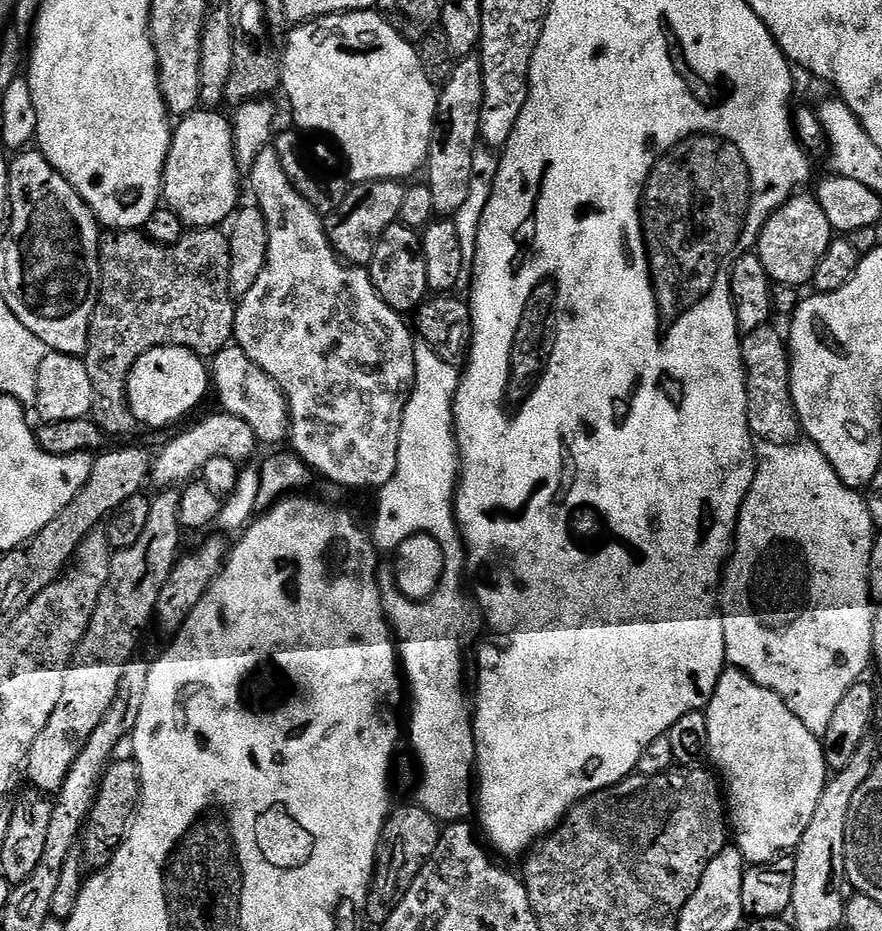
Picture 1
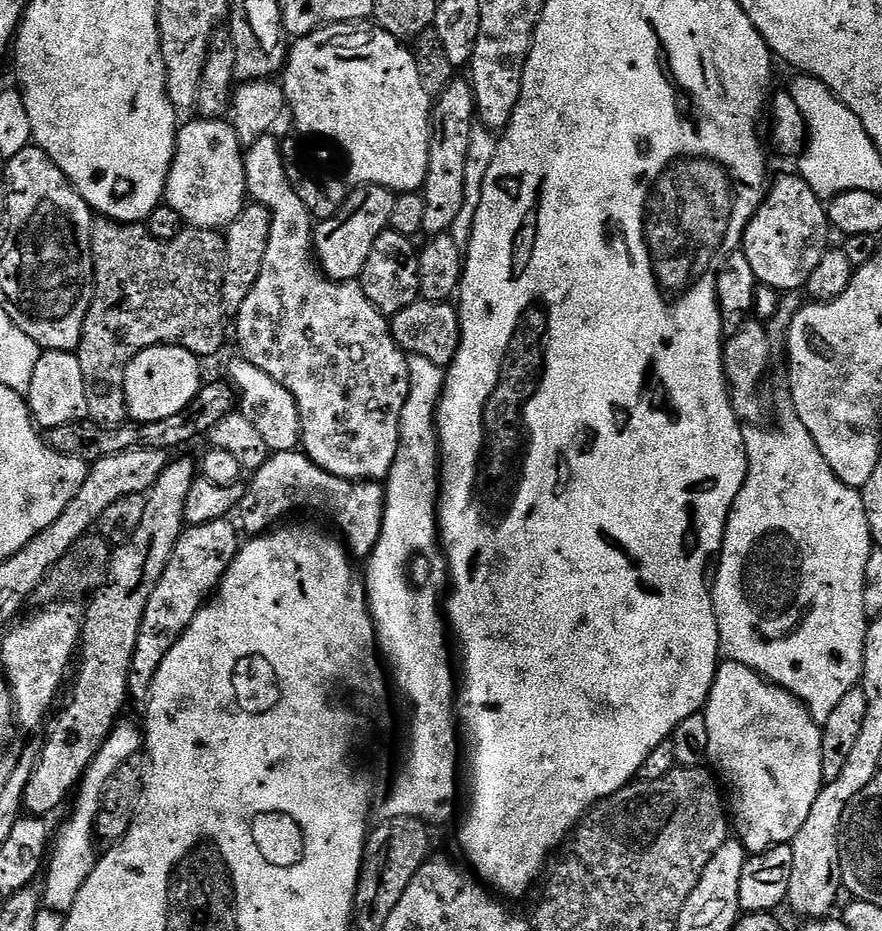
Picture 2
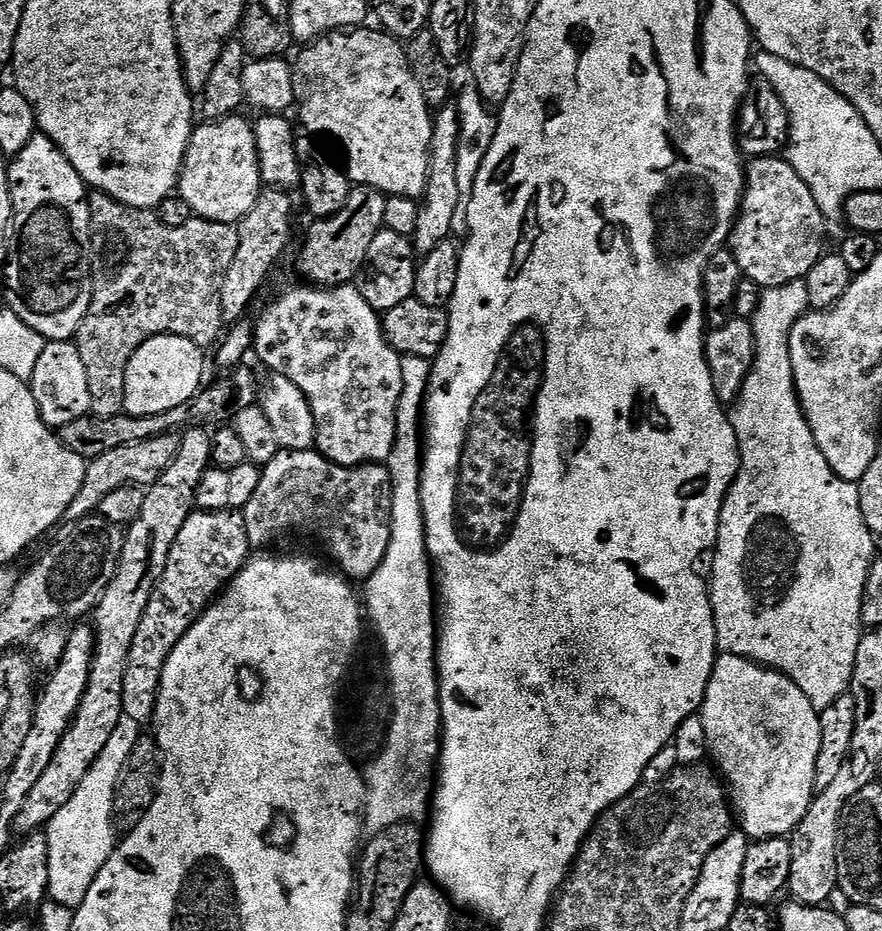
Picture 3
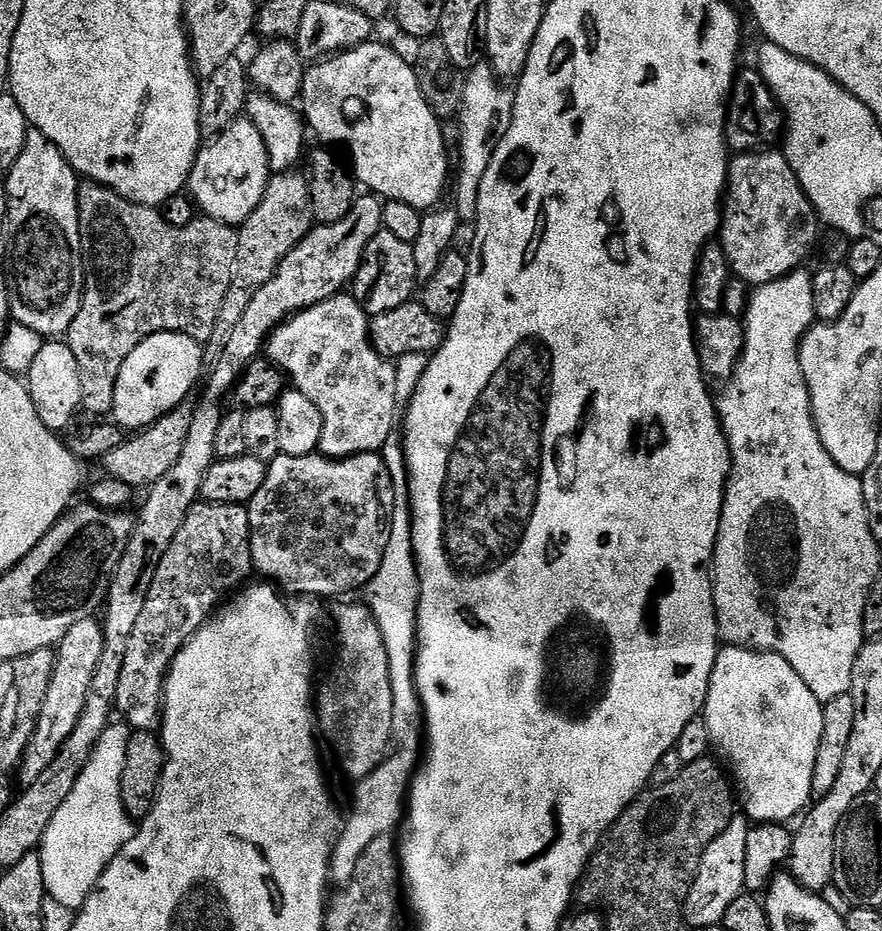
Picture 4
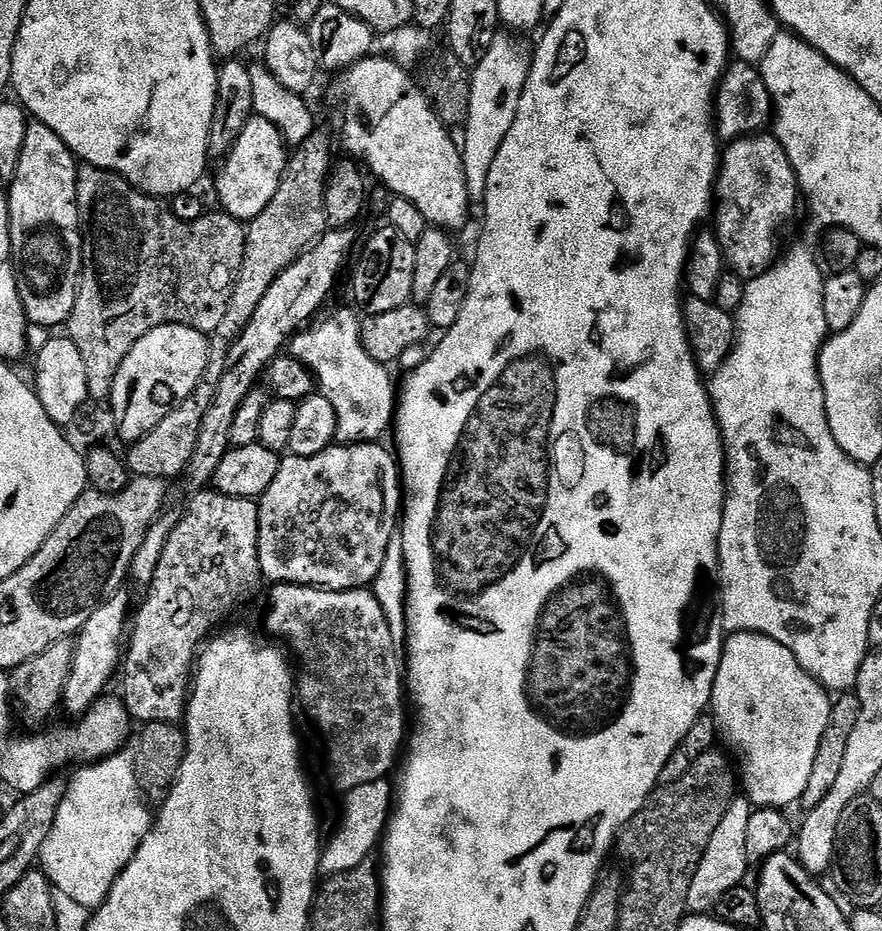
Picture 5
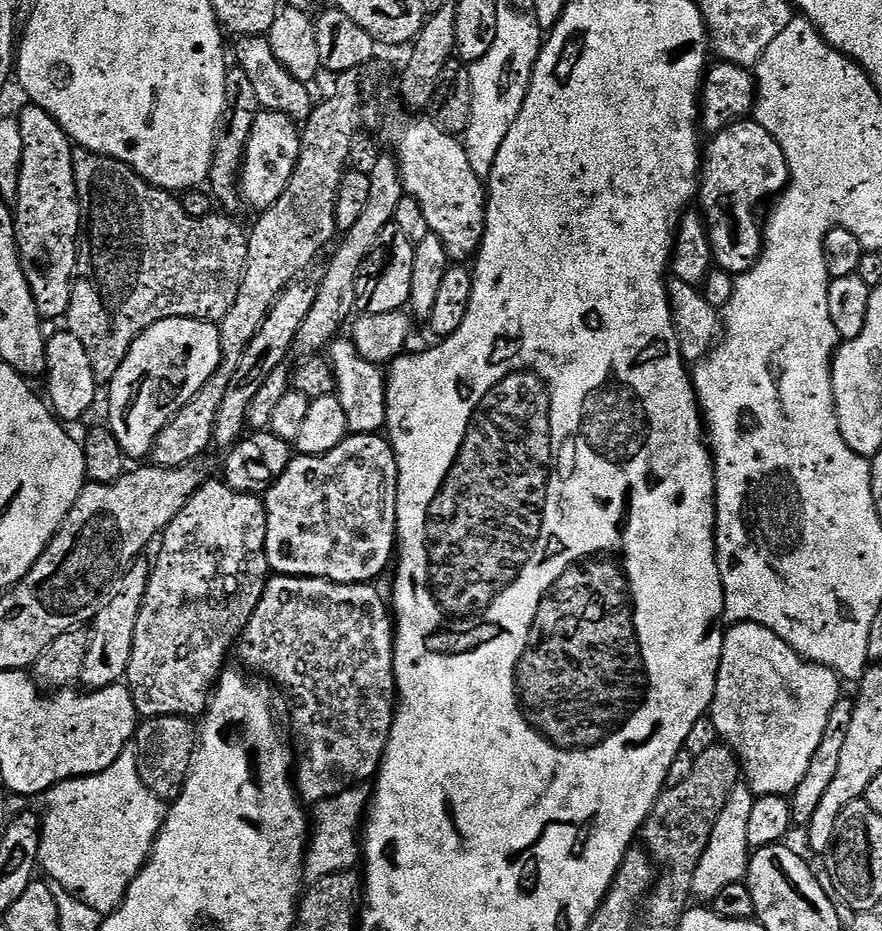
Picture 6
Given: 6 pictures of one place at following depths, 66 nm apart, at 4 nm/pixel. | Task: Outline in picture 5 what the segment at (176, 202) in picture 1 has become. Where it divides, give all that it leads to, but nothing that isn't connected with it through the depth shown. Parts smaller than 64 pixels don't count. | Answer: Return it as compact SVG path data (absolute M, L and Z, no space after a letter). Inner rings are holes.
M252 115L246 122L242 134L219 161L220 169L216 172L216 196L220 199L219 207L228 215L241 222L251 222L270 206L270 198L278 194L282 174L288 168L289 145L285 144L278 126L266 122L266 118Z

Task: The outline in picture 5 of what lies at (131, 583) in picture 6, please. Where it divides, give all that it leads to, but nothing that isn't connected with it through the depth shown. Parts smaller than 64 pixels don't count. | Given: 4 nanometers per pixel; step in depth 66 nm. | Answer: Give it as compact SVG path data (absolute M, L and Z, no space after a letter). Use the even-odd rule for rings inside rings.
M127 591L116 592L111 598L101 602L86 618L83 628L75 637L76 653L74 662L70 670L70 678L64 687L64 697L62 699L63 711L68 711L72 718L79 718L87 712L91 706L101 696L105 695L108 683L112 680L112 675L117 675L122 664L122 649L126 644L126 629L130 624L130 608L128 612Z

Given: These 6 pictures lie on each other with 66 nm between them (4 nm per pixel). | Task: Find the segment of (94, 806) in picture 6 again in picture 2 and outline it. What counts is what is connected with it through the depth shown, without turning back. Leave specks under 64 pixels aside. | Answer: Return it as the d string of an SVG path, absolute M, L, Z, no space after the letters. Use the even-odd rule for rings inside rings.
M124 718L117 723L112 733L106 738L102 750L98 750L94 762L90 762L90 766L74 796L76 809L73 810L72 817L61 826L60 833L57 836L55 833L54 843L50 848L50 859L47 861L46 875L42 880L43 907L49 908L52 912L66 914L75 906L78 890L82 890L86 878L91 874L98 859L97 841L94 837L97 835L97 820L104 803L106 786L110 782L110 778L114 778L117 770L123 764L129 763L133 759L131 756L136 751L139 753L141 748L141 729L137 725L135 728L127 718Z

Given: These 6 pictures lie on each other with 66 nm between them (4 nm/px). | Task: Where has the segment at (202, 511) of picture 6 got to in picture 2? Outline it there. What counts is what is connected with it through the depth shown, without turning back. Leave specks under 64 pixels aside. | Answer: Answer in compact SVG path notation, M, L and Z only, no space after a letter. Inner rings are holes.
M225 518L194 524L181 532L170 554L170 562L158 586L154 586L154 594L150 594L150 602L142 614L142 626L138 630L138 642L134 646L132 672L128 676L128 695L133 701L147 701L158 674L158 666L162 666L166 654L170 654L192 619L209 603L210 597L219 588L220 581L228 573L228 567L242 547L242 540L236 537L237 525L232 525L232 522Z

